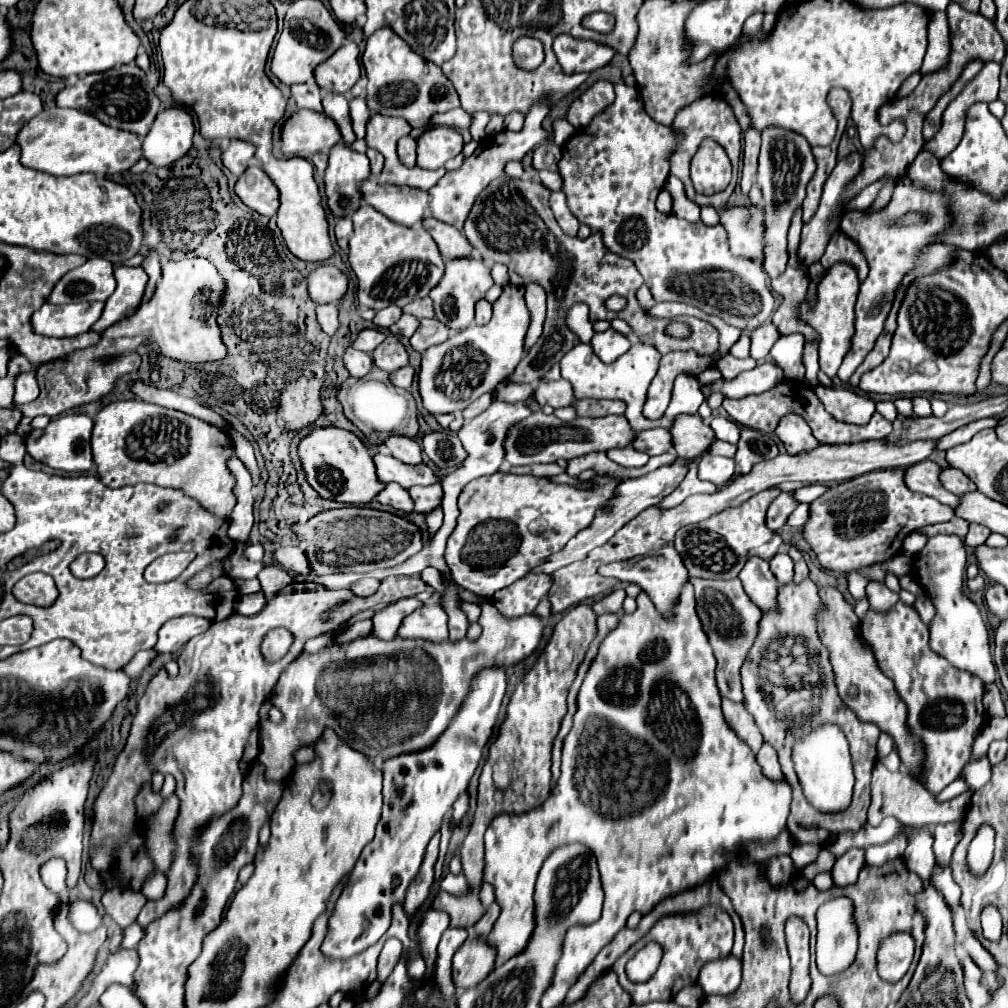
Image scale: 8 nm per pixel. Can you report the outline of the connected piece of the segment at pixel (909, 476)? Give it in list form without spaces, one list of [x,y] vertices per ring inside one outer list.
[[[924,460],[924,464],[914,464],[912,468],[906,468],[906,484],[914,492],[924,492],[926,496],[938,500],[940,504],[956,508],[960,498],[954,496],[952,492],[948,492],[940,484],[940,472],[942,472],[942,468],[936,462]]]

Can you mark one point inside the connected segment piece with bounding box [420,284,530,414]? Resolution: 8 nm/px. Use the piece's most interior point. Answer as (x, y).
(454, 373)

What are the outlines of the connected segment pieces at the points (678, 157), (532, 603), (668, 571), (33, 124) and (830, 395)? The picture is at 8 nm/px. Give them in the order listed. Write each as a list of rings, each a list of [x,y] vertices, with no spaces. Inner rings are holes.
[[[710,94],[710,96],[704,96],[704,98],[696,100],[696,102],[684,106],[684,108],[678,112],[678,116],[676,116],[676,120],[674,120],[674,126],[684,132],[684,144],[680,144],[680,148],[678,148],[678,150],[674,152],[674,156],[670,158],[670,174],[682,180],[684,190],[686,190],[686,196],[688,196],[692,202],[696,202],[698,206],[714,206],[716,210],[722,208],[722,206],[728,202],[728,198],[730,198],[730,194],[734,192],[734,186],[737,184],[740,150],[742,150],[742,130],[740,130],[740,124],[738,124],[738,120],[736,120],[732,108],[728,108],[728,104],[726,104],[720,96],[712,96],[712,94]],[[704,138],[714,138],[722,148],[726,148],[726,154],[728,154],[728,158],[732,160],[732,168],[734,168],[734,170],[732,170],[732,182],[728,184],[728,188],[722,190],[722,192],[718,192],[718,194],[712,194],[712,196],[696,194],[696,190],[694,190],[690,178],[690,158],[692,158],[692,154],[696,152],[698,144],[700,144]]]
[[[526,574],[524,578],[516,580],[508,588],[502,588],[494,594],[492,604],[504,616],[524,616],[532,614],[538,602],[550,592],[552,588],[552,574]]]
[[[672,542],[666,544],[660,550],[644,556],[644,558],[632,560],[632,564],[630,562],[612,562],[612,564],[606,564],[606,566],[600,566],[600,574],[602,576],[614,576],[620,582],[634,582],[634,584],[638,584],[644,592],[648,592],[648,596],[654,602],[656,610],[664,618],[672,618],[674,616],[676,600],[680,598],[680,592],[682,592],[684,584],[690,580],[686,568],[684,568],[684,562],[680,560],[678,552],[672,548]]]
[[[46,108],[24,124],[18,132],[16,144],[22,152],[22,164],[52,176],[74,176],[82,172],[94,174],[122,174],[138,158],[142,158],[142,142],[136,134],[100,124],[94,116],[72,108]]]
[[[818,386],[816,396],[824,408],[840,422],[846,424],[868,424],[874,414],[874,400],[864,394],[856,394],[850,388],[824,388]]]

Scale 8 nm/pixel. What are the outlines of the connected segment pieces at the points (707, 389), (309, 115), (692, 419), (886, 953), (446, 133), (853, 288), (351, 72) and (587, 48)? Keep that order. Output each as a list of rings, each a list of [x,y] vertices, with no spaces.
[[[766,360],[766,362],[760,362],[754,370],[742,372],[734,380],[720,378],[712,384],[706,384],[706,386],[702,386],[702,392],[704,392],[706,398],[714,392],[720,392],[724,398],[742,398],[742,396],[748,396],[748,394],[766,392],[772,386],[776,386],[782,378],[784,378],[782,368],[778,368],[774,362]]]
[[[294,112],[280,130],[280,152],[290,156],[312,156],[320,150],[330,150],[340,140],[340,130],[332,118],[320,112]]]
[[[698,414],[678,416],[670,432],[674,438],[674,450],[684,460],[694,460],[698,456],[702,458],[708,452],[710,444],[716,440],[714,430],[704,424]]]
[[[900,932],[882,942],[878,952],[878,974],[888,982],[898,982],[910,968],[914,956],[914,940],[910,934]]]
[[[434,126],[426,130],[416,142],[418,142],[416,166],[426,170],[442,168],[450,158],[460,154],[464,146],[464,140],[458,134],[458,130],[450,126]]]
[[[838,262],[832,268],[826,270],[824,278],[820,280],[820,284],[816,286],[816,302],[814,306],[804,304],[804,300],[798,306],[798,318],[804,322],[808,322],[820,336],[820,370],[828,376],[834,378],[842,356],[850,350],[850,342],[854,336],[854,304],[856,304],[856,294],[858,294],[858,278],[856,278],[856,270],[846,264],[846,262]]]
[[[344,42],[328,60],[324,60],[324,64],[320,64],[320,68],[316,68],[314,78],[318,86],[326,92],[350,92],[360,78],[358,54],[356,42]]]
[[[568,34],[556,36],[554,52],[566,74],[598,70],[598,68],[610,64],[610,60],[616,54],[616,50],[612,46],[592,42],[592,40],[576,40]]]

